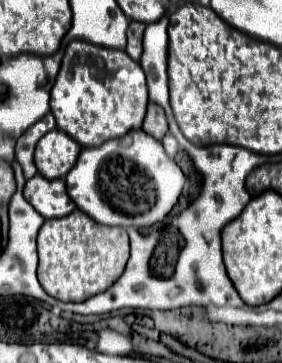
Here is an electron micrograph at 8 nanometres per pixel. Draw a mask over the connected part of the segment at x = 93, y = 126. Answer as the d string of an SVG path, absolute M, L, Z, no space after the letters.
M75 39L67 45L61 71L51 89L51 113L55 115L57 129L65 131L83 147L95 147L107 139L123 137L133 129L141 129L145 109L147 109L147 85L145 85L143 69L125 51L99 47L81 39Z

